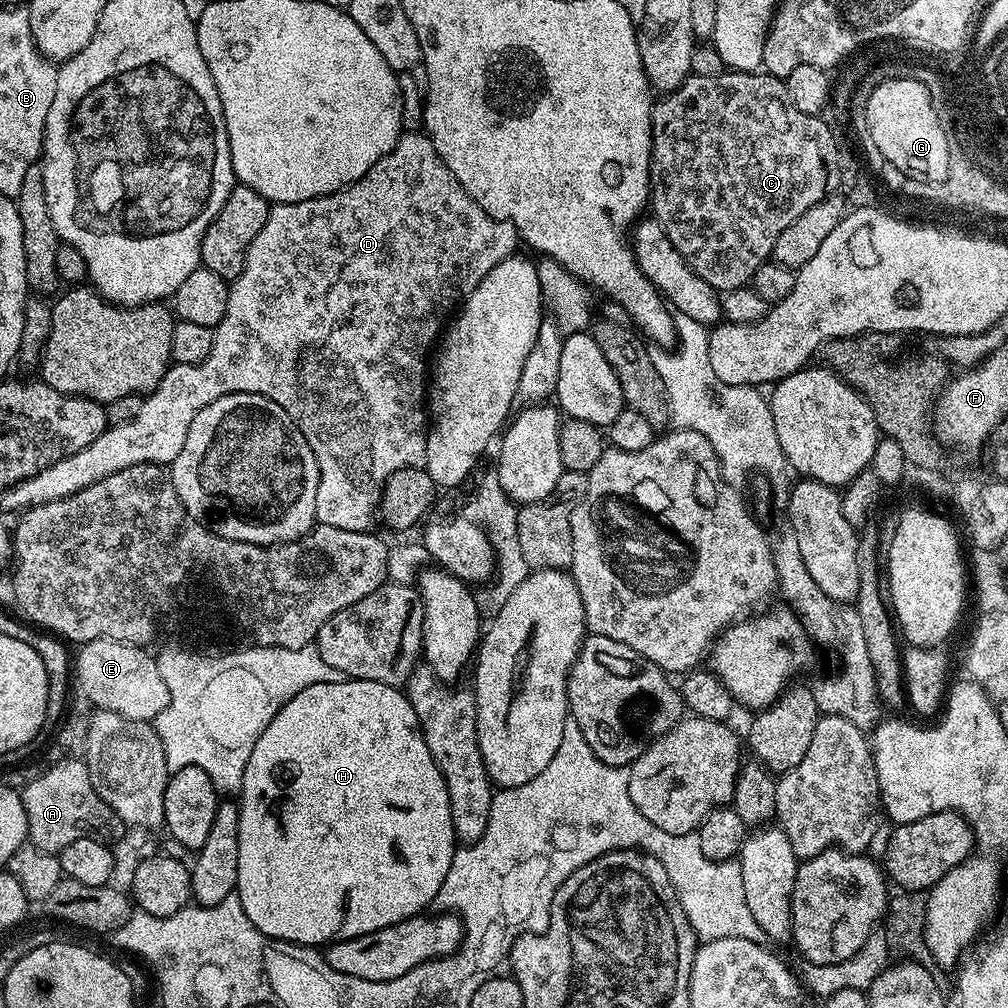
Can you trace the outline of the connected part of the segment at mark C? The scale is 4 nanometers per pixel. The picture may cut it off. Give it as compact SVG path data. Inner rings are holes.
M723 70L716 76L699 76L692 74L682 82L674 91L661 95L652 106L652 160L648 164L648 194L650 197L650 212L662 230L674 244L674 250L682 254L682 258L710 286L714 286L716 291L723 294L735 288L745 287L749 283L750 277L758 266L769 263L774 242L778 242L778 234L790 226L810 206L822 202L826 197L833 195L837 191L835 187L835 149L832 149L832 141L836 139L837 133L828 129L828 124L820 116L802 114L786 98L786 84L779 76L770 76L763 71L755 72L734 72ZM728 132L736 136L740 132L740 140L732 144L732 161L728 164Z

